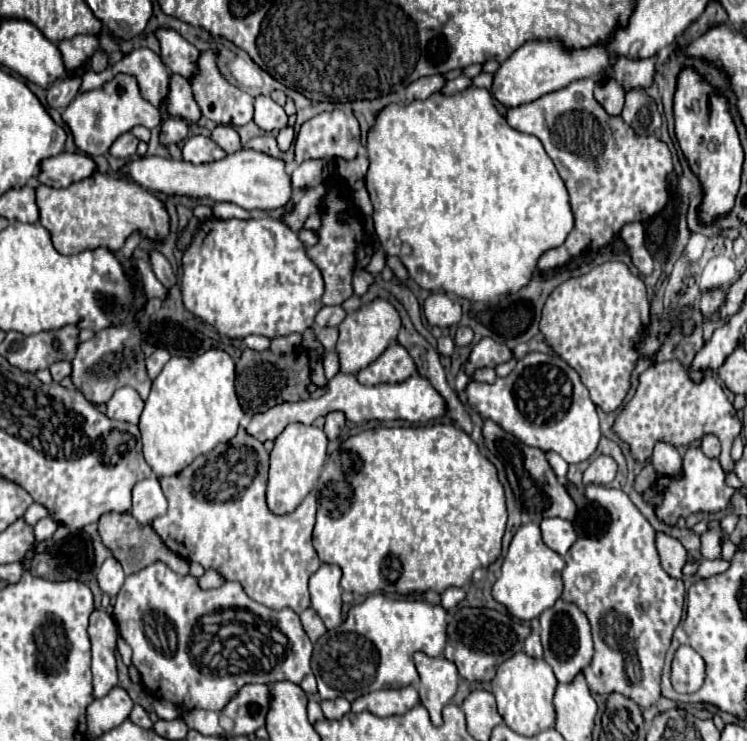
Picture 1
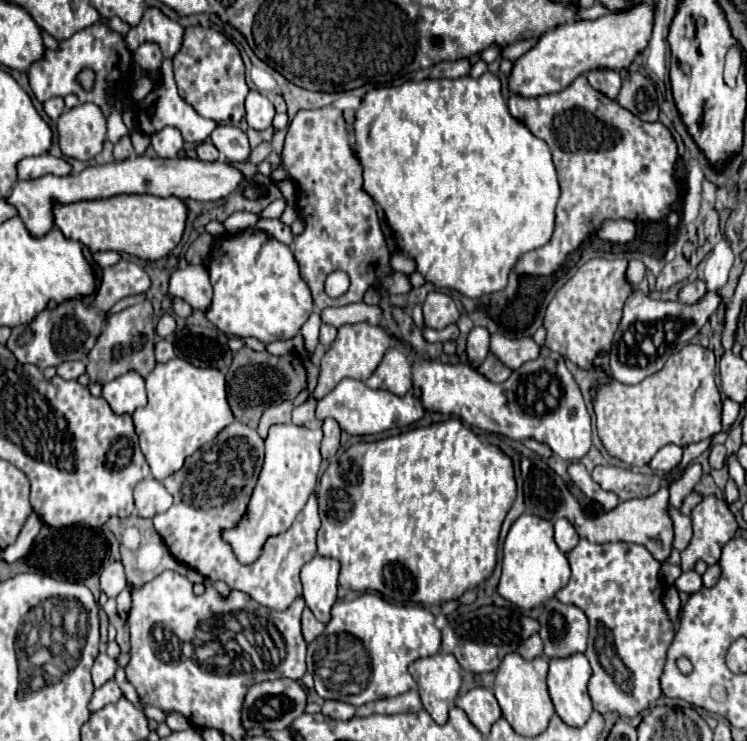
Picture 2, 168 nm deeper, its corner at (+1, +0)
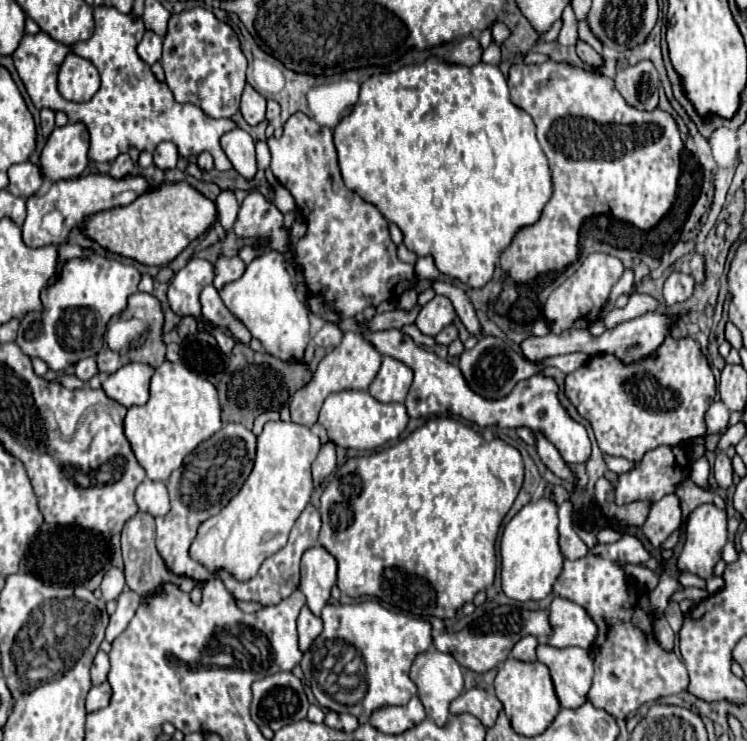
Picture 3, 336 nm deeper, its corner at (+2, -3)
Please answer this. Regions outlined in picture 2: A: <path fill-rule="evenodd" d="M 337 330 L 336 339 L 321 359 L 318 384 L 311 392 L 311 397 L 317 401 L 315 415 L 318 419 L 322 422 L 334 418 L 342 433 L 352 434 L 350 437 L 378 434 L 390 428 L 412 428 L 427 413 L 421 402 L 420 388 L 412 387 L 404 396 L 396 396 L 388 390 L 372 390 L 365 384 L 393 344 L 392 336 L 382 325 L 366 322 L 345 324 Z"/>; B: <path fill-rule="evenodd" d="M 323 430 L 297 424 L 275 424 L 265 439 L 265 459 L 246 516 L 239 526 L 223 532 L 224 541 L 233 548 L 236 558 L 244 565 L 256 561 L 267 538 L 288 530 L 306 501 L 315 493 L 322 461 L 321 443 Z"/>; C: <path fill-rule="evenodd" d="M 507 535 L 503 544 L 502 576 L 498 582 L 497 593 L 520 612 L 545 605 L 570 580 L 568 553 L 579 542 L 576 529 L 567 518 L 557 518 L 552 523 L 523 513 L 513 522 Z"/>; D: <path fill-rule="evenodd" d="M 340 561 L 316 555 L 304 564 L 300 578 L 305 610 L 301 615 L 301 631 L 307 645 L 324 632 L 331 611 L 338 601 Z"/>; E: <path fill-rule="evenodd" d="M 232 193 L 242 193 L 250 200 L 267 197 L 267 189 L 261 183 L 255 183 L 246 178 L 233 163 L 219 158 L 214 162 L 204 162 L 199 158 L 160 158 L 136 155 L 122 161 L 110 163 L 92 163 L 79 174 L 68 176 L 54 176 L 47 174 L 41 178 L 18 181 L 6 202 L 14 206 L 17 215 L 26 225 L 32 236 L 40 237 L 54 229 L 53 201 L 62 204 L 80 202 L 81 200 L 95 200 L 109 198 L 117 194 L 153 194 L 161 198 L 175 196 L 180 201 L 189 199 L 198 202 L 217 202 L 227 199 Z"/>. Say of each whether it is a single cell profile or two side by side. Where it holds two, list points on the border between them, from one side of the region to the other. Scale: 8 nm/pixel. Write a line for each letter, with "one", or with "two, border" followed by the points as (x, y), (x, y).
A: two, border (364, 381), (352, 377), (344, 377), (317, 401)
B: one
C: two, border (553, 523), (553, 540), (567, 554)
D: two, border (305, 607), (314, 615), (324, 624)
E: one

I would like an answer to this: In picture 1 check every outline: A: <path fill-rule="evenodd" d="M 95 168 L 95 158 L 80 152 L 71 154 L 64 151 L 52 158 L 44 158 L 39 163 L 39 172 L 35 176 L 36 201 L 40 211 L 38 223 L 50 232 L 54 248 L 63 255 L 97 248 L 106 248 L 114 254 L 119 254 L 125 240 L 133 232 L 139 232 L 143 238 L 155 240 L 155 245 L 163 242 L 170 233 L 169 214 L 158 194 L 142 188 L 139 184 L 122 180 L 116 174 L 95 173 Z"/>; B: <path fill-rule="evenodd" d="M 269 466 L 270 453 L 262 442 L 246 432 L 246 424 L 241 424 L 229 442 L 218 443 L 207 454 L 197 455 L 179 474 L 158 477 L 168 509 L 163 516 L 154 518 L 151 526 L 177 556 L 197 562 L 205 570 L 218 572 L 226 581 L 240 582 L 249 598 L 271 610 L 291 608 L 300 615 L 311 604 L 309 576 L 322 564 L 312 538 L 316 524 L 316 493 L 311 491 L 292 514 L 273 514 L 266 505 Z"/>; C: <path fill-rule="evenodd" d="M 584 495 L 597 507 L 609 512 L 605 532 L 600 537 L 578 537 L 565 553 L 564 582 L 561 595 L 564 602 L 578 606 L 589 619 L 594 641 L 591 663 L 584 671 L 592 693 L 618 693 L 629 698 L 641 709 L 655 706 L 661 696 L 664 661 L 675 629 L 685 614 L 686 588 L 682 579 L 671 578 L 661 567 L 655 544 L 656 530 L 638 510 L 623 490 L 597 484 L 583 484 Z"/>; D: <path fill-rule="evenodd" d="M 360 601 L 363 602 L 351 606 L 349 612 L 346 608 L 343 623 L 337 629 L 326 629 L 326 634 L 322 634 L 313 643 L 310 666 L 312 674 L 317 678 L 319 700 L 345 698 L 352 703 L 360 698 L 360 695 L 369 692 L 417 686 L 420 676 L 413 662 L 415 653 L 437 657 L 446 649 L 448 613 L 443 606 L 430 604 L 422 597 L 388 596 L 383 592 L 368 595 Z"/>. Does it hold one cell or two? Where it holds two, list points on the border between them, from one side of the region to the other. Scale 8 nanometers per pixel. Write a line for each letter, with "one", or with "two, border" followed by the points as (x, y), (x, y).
A: two, border (94, 173), (65, 187), (53, 187), (43, 183), (35, 184)
B: one
C: one
D: one

